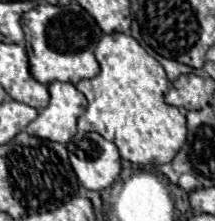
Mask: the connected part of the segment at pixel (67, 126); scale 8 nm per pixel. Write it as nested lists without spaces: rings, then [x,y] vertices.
[[[71,82],[49,84],[51,102],[27,126],[27,132],[51,142],[67,144],[77,132],[77,120],[87,108],[85,96]]]

